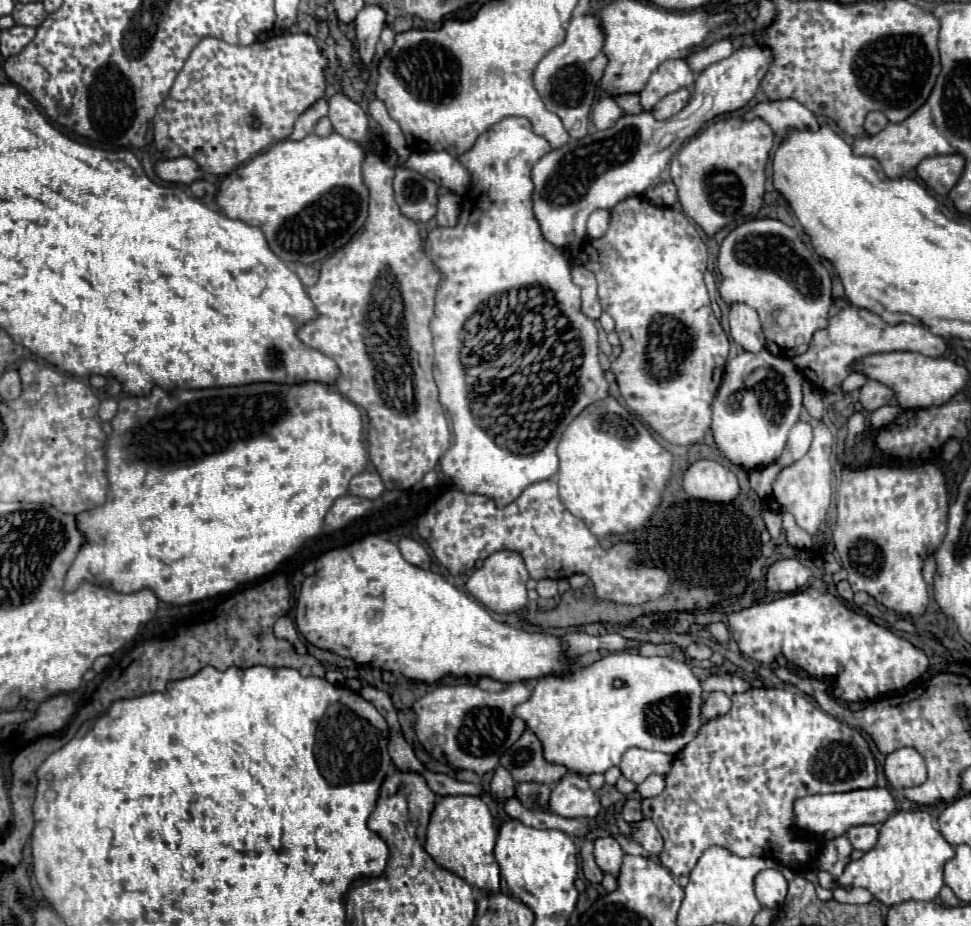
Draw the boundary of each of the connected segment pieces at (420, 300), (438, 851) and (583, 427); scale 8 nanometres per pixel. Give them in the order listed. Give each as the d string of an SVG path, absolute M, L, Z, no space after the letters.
M335 93L329 97L329 119L335 133L357 141L365 151L363 159L363 183L369 189L369 217L363 231L351 239L345 247L335 251L321 265L321 277L317 285L309 287L307 293L315 303L319 317L299 329L299 339L331 357L341 369L337 389L343 397L363 407L369 417L369 459L381 475L387 489L411 489L425 473L433 471L445 449L449 449L449 425L437 399L437 385L433 381L433 345L429 333L429 321L433 317L435 289L441 275L433 267L431 259L421 249L421 237L417 225L401 215L393 199L393 167L385 165L375 153L373 131L367 113L347 95Z
M447 795L443 797L429 819L425 851L437 865L465 879L469 885L483 891L499 891L499 865L493 855L497 839L495 819L481 797L475 795Z
M611 395L585 407L571 421L559 441L557 455L559 499L585 521L597 539L639 529L661 505L661 493L673 467L673 455Z

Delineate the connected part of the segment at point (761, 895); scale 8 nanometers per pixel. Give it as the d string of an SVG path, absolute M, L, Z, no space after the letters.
M763 869L761 873L757 873L753 885L755 885L755 895L761 901L761 905L769 909L777 909L781 901L785 901L787 881L777 869Z

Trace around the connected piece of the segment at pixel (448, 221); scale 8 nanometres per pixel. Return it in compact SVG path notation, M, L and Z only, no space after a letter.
M445 193L439 197L439 205L437 205L437 225L441 227L453 227L457 223L459 217L459 195L457 193Z

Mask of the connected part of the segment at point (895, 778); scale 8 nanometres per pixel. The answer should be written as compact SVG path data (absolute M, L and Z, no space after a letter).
M901 747L887 755L885 777L893 789L921 785L927 779L925 761L913 747Z

